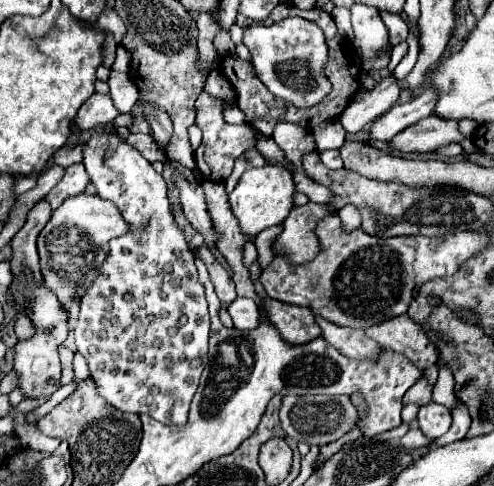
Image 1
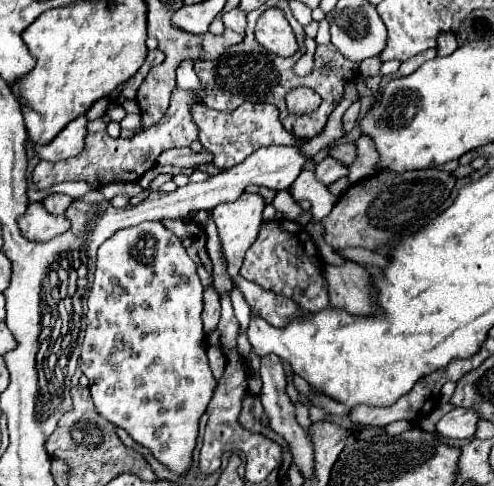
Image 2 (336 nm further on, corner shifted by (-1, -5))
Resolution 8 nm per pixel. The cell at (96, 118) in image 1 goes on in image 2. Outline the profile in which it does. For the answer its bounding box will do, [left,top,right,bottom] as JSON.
[34,116,88,162]

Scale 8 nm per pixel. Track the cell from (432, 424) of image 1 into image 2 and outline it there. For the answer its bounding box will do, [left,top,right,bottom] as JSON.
[436,408,478,440]

